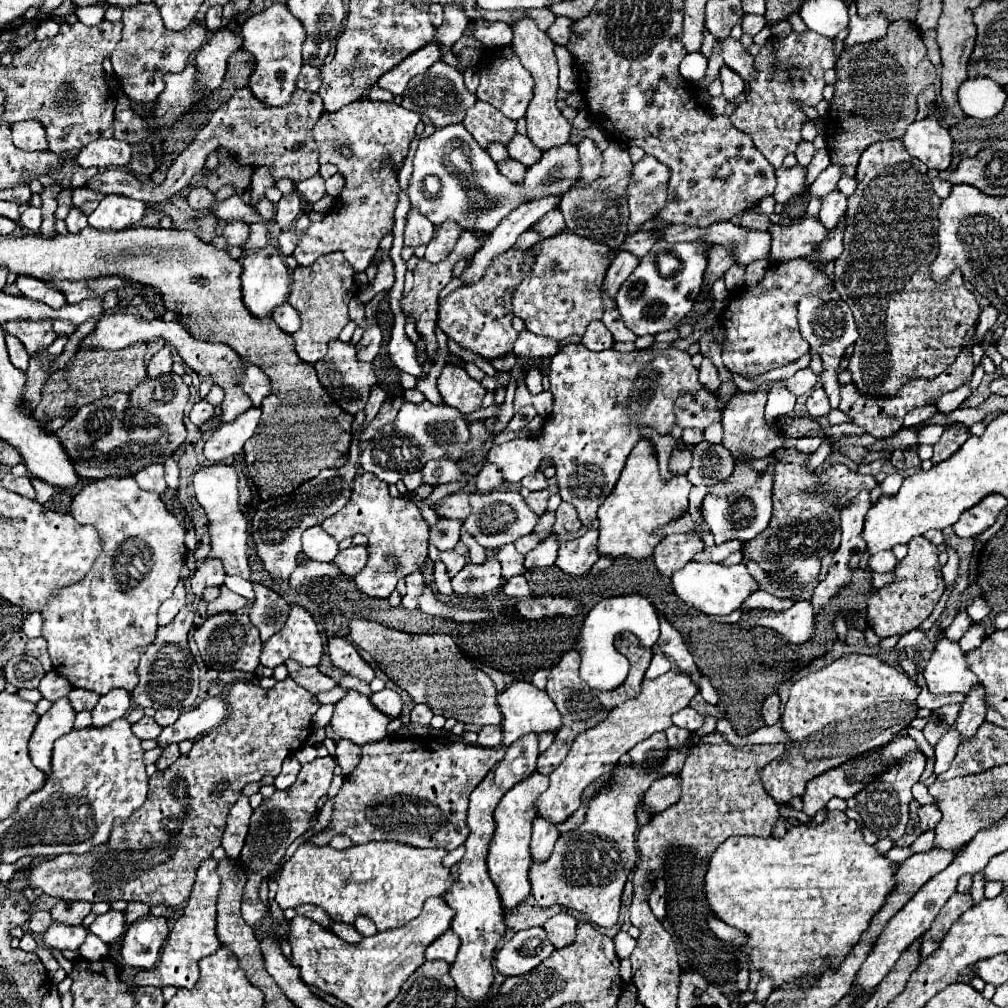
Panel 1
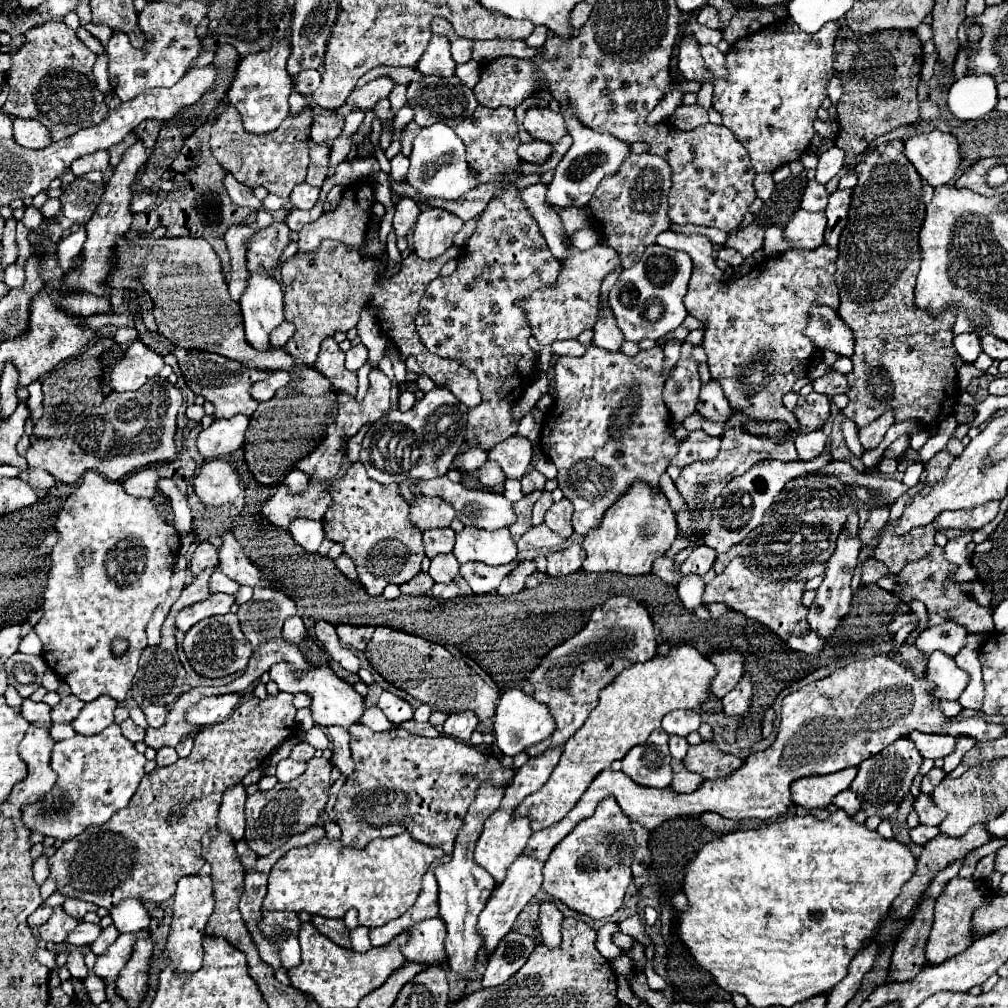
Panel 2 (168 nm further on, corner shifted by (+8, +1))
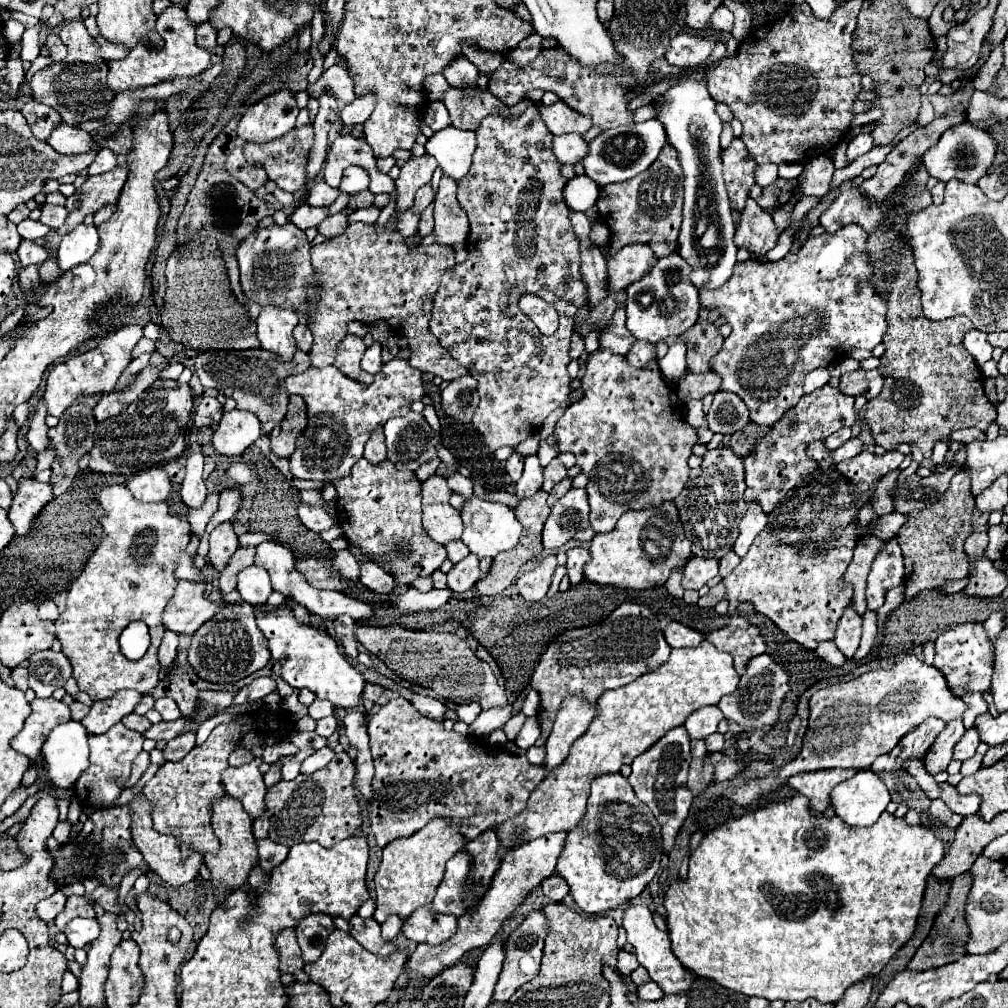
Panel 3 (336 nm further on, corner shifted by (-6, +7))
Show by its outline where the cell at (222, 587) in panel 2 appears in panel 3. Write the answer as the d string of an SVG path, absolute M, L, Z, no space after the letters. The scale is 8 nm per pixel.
M249 566L239 574L239 582L237 582L237 590L241 594L241 598L253 606L265 604L267 598L271 596L273 588L271 588L271 580L269 574L259 568L259 566Z

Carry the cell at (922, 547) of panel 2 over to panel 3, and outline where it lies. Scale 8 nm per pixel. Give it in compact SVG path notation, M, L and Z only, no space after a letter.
M963 468L959 474L953 476L949 490L943 494L943 500L921 512L911 512L907 524L897 532L897 542L903 550L905 564L905 602L913 600L923 590L941 588L945 582L963 580L969 574L969 560L963 550L965 538L973 532L971 514L975 508L975 500L971 500L969 488L969 472L967 468Z

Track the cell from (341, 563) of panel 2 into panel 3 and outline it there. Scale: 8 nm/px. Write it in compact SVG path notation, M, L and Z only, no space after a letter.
M361 562L361 584L379 594L391 594L395 588L393 576L373 562Z

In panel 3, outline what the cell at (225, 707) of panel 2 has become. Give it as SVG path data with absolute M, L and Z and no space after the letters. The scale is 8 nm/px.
M273 676L267 678L255 678L249 686L245 686L235 698L233 698L233 706L243 706L247 702L257 702L263 700L267 694L277 690L277 680Z

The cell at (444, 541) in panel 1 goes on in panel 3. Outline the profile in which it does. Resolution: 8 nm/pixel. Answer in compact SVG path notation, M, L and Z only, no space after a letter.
M455 540L455 542L449 542L449 544L445 544L445 548L447 548L447 554L449 554L449 560L453 562L453 564L457 564L457 562L461 562L467 554L469 554L469 548L461 542L461 540Z

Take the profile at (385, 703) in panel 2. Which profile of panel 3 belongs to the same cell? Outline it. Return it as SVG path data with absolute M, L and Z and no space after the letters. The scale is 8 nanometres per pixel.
M413 694L413 696L411 696L411 702L413 702L413 706L415 706L421 714L425 714L427 718L437 720L437 722L443 722L443 720L445 720L447 706L445 706L443 702L439 702L437 698L429 698L429 696Z

